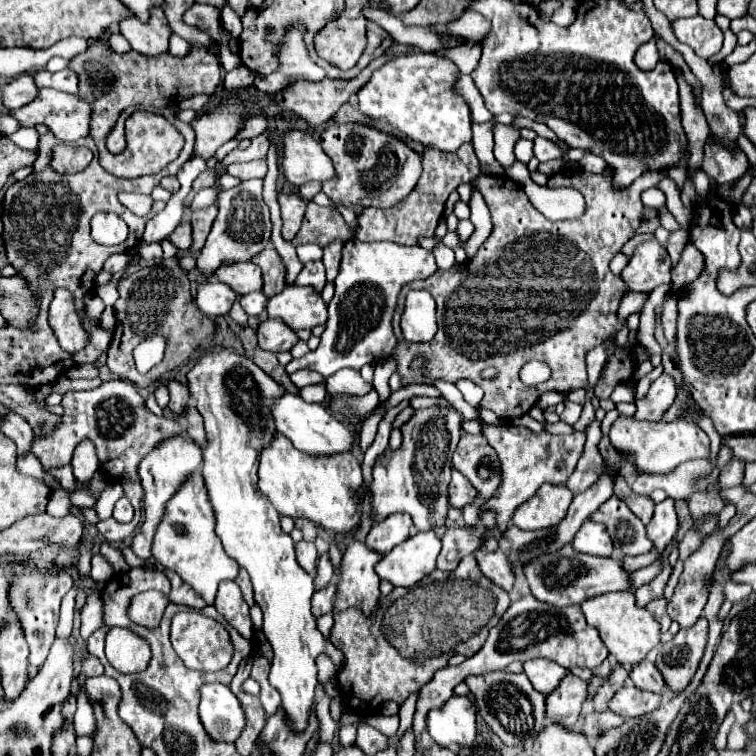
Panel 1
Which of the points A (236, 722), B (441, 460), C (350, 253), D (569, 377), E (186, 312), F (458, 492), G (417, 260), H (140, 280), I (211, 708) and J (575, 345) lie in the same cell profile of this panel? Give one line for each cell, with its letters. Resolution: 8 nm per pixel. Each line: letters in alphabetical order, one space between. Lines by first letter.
A I
B
C G
D J
E H
F

